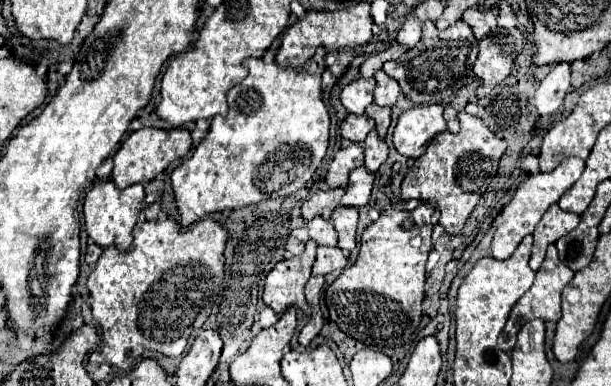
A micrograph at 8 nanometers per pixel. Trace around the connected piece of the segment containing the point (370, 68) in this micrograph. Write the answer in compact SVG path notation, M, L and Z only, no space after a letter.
M390 49L380 51L380 53L370 53L370 55L366 57L366 61L360 65L362 77L370 79L370 77L372 77L378 69L382 69L382 65L384 65L386 61L390 61L390 59L392 59L392 51L390 51Z

